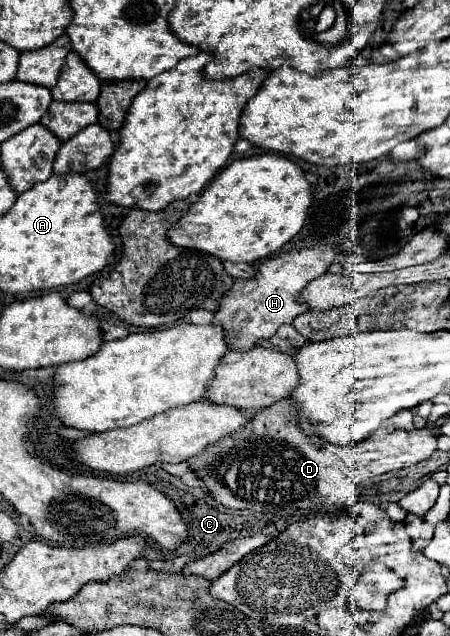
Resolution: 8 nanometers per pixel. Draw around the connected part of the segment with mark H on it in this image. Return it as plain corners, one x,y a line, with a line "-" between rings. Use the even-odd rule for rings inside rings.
329,244
281,252
265,260
257,268
255,278
237,280
233,284
233,290
229,290
225,298
221,298
221,306
215,312
213,320
213,324
221,324
225,328
229,348
249,350
257,344
257,338
271,338
281,324
291,324
295,316
307,312
309,306
299,302
299,294
311,280
327,274
329,266
339,254
341,248

